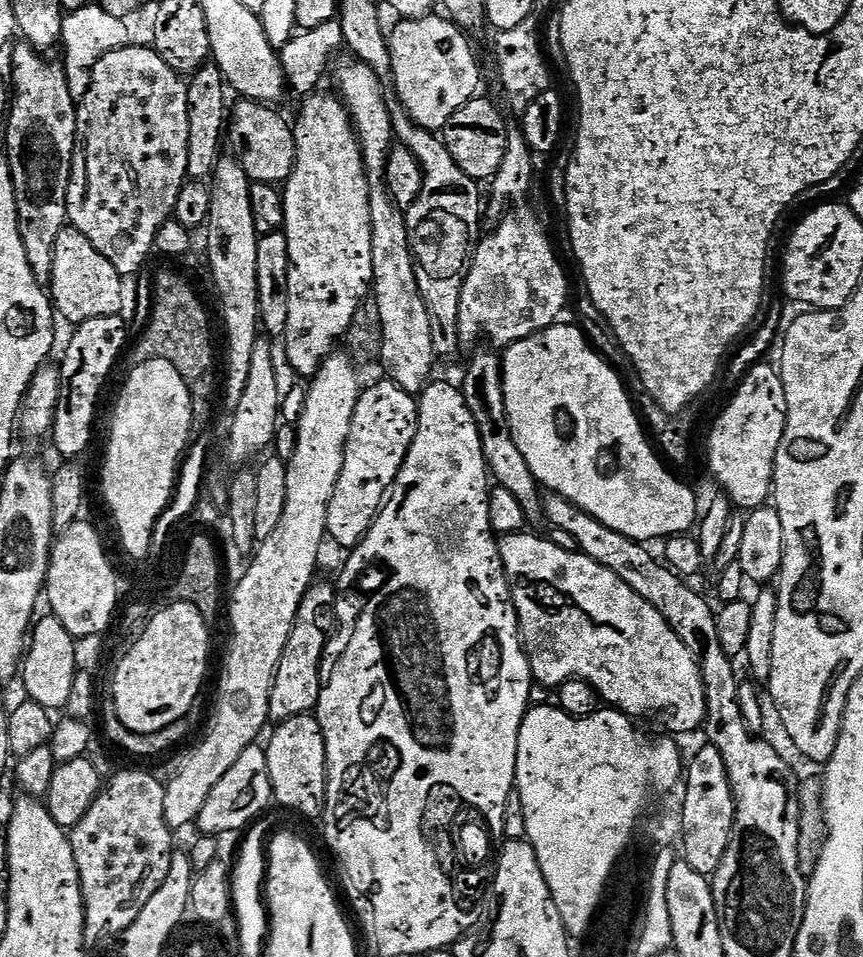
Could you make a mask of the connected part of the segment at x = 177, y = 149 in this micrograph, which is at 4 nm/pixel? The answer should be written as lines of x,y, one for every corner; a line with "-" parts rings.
125,46
116,48
112,52
107,52
94,66
92,71
92,81
90,90
78,102
76,109
76,149
72,155
72,184
68,187
66,194
66,206
68,207
68,224
77,228
118,270
122,278
129,278
148,260
148,255
153,255
156,247
156,235
158,230
170,219
173,219
175,203
178,202
179,192
182,190
185,181
189,179
188,174
188,143
190,142
190,122
188,121
188,86
182,79
181,73
175,72
162,58
157,54
156,49
151,46
145,48
132,48

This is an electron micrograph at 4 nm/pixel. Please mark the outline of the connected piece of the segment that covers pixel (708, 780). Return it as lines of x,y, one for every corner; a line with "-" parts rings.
709,744
686,764
682,783
686,788
686,804
683,811
682,859
704,877
711,877
718,870
730,842
730,834
736,817
736,800
726,774
726,762
714,745

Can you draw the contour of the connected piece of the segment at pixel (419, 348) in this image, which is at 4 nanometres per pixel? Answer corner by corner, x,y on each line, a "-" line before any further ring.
353,59
352,64
344,64
340,69
337,67
336,88
349,116
352,117
352,126
356,129
356,138
360,141
364,169
370,189
370,222
372,223
372,288
374,299
378,306
378,314
382,314
382,350
380,351
379,363
384,364
387,379
397,384
402,390
413,394
419,394
433,379
432,363
438,360
434,350
434,342
430,338
430,314
426,314
426,302
422,302
422,294
418,290
418,278
416,277
416,262
412,258
412,247
408,241
408,227
404,221
405,209
398,207
394,198
388,192
384,184
386,178
386,162
388,151
394,146
392,134
392,119
390,110
384,101
384,89
380,86
380,79
362,61

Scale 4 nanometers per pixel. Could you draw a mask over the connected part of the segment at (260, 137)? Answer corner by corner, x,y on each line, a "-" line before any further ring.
240,102
237,108
235,105
234,119
227,125
226,140
229,145
232,143
231,155
242,158
244,168
253,181
279,185
287,182
296,166
296,138
293,125
279,120
276,110
259,102

